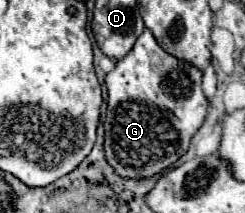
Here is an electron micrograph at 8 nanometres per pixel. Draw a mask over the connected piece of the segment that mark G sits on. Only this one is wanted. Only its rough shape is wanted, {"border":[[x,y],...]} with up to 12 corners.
{"border":[[145,29],[107,73],[105,159],[149,179],[203,125],[203,73]]}

